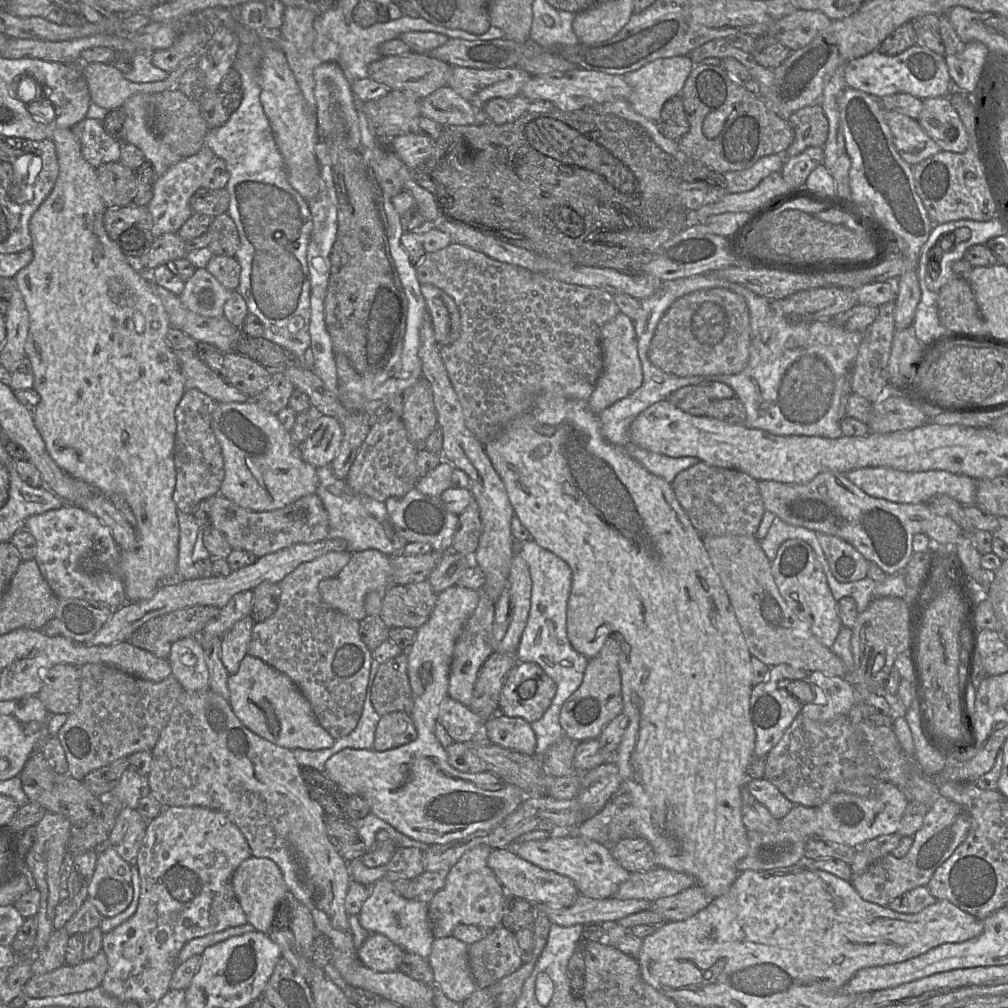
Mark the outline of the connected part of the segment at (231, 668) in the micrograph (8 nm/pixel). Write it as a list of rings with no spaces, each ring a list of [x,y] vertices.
[[[249,615],[237,621],[222,637],[221,660],[229,675],[238,672],[240,662],[247,655],[254,624]]]

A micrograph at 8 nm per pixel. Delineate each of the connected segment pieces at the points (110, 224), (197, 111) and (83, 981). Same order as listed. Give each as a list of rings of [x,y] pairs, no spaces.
[[[130,204],[106,208],[103,224],[109,237],[127,257],[143,255],[155,240],[153,219],[147,206]]]
[[[177,88],[157,93],[135,94],[124,102],[122,108],[125,112],[121,129],[122,143],[133,144],[139,148],[157,177],[205,146],[209,128],[201,109],[197,102]]]
[[[101,949],[96,957],[79,965],[66,964],[48,973],[33,975],[22,991],[30,998],[80,993],[99,987],[107,970],[107,956]]]

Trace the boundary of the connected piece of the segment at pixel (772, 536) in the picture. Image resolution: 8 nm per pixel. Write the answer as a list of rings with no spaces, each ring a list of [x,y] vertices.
[[[776,516],[767,535],[760,540],[759,543],[767,558],[772,562],[776,557],[780,545],[789,539],[800,539],[808,543],[822,565],[823,572],[827,574],[824,565],[827,565],[828,561],[817,539],[815,531],[805,527],[788,524]]]

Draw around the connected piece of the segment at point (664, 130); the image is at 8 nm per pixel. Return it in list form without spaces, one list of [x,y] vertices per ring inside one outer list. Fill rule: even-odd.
[[[680,95],[670,97],[655,121],[658,131],[666,138],[678,141],[689,131],[689,122]]]

